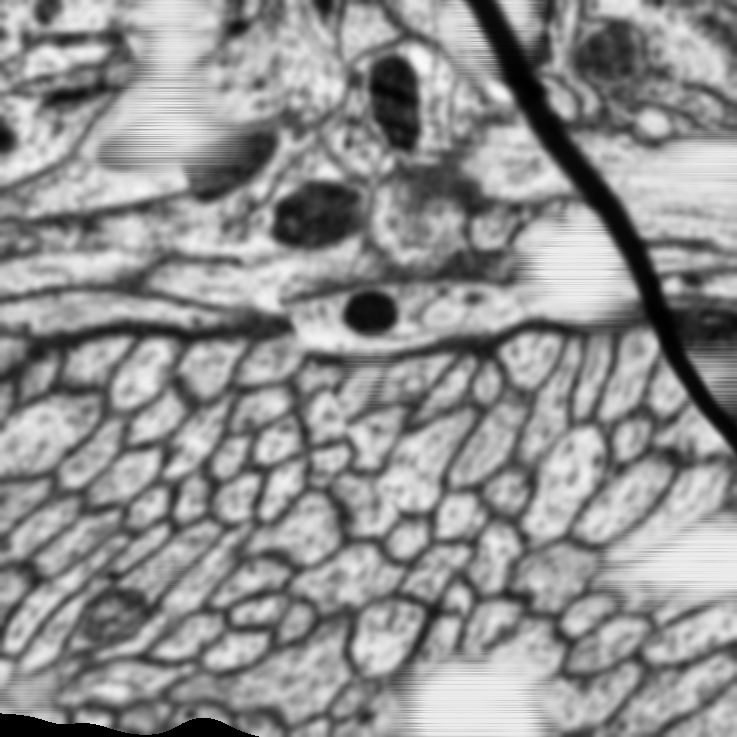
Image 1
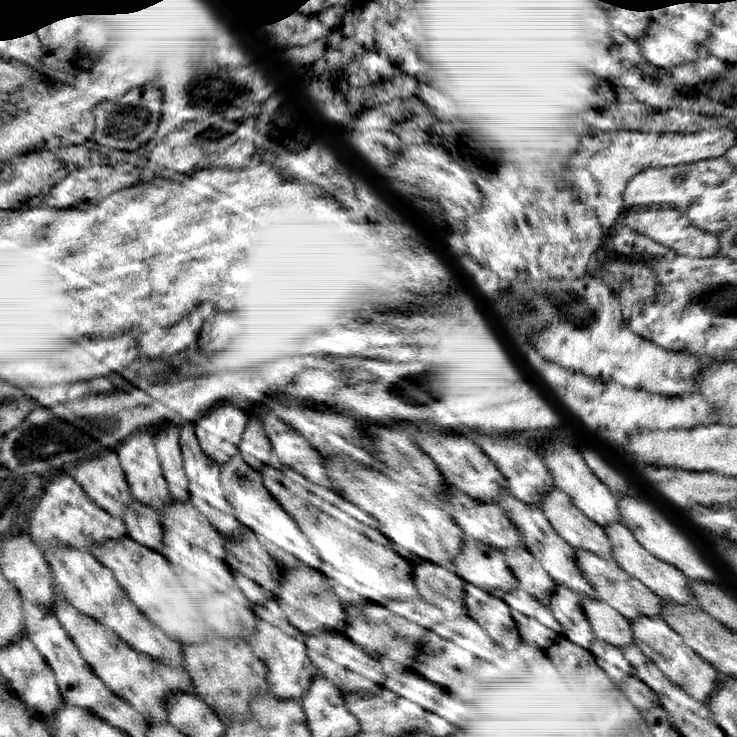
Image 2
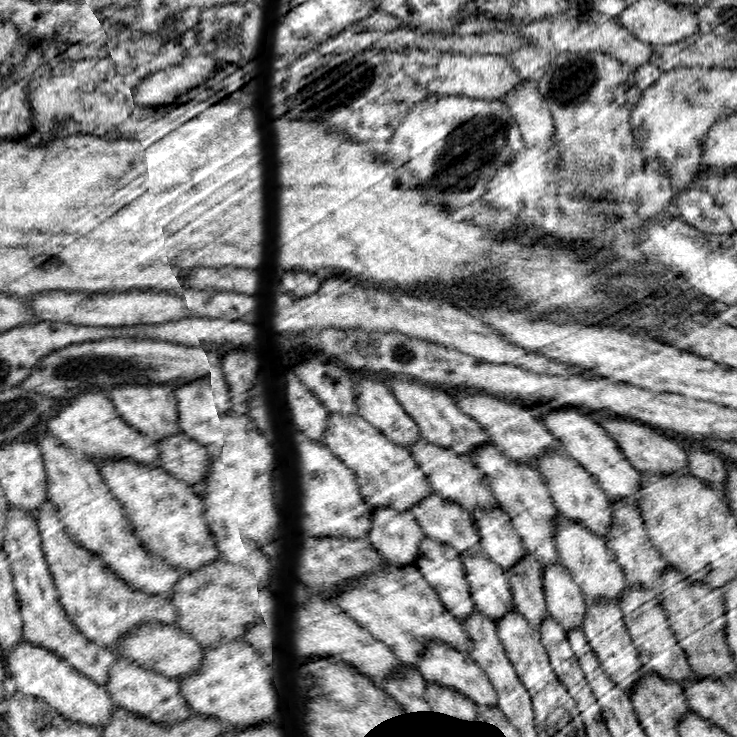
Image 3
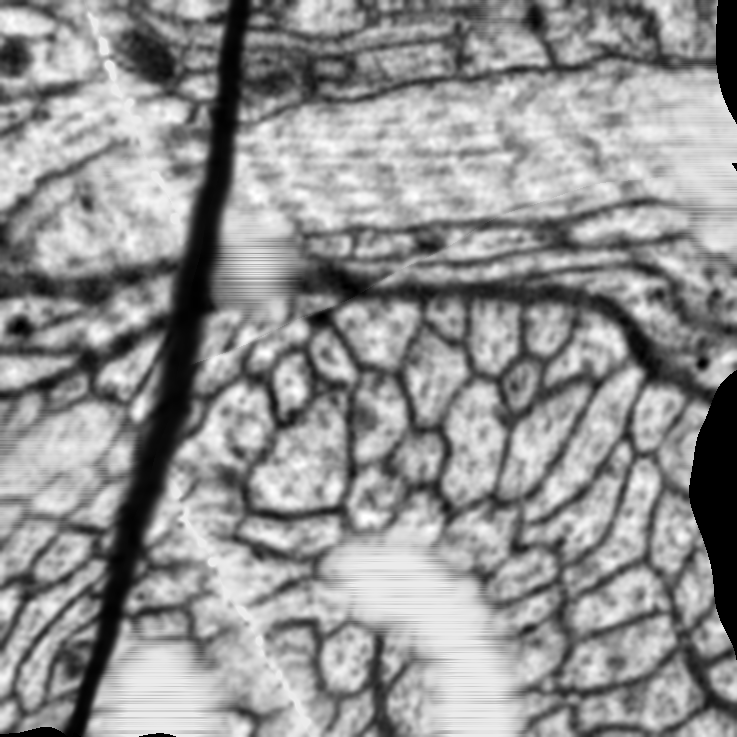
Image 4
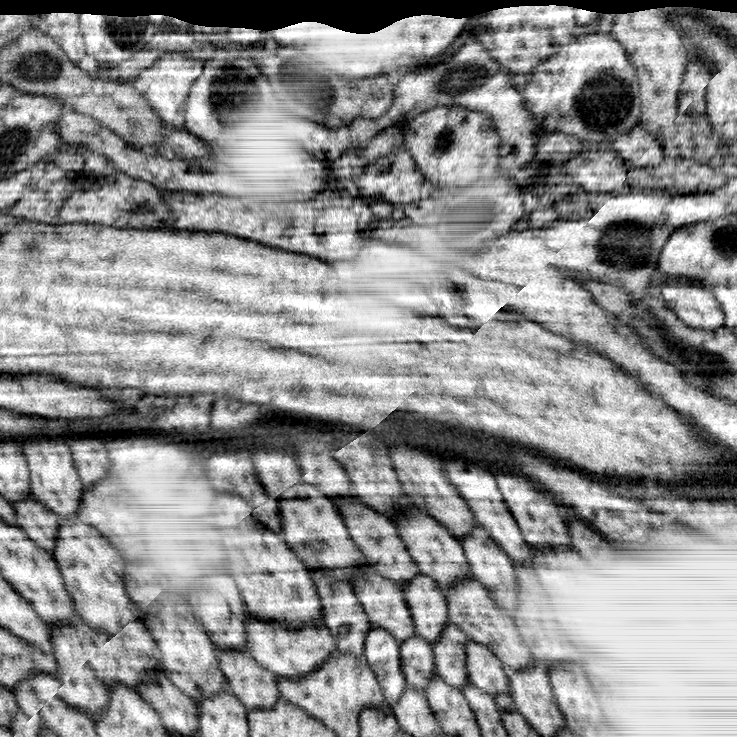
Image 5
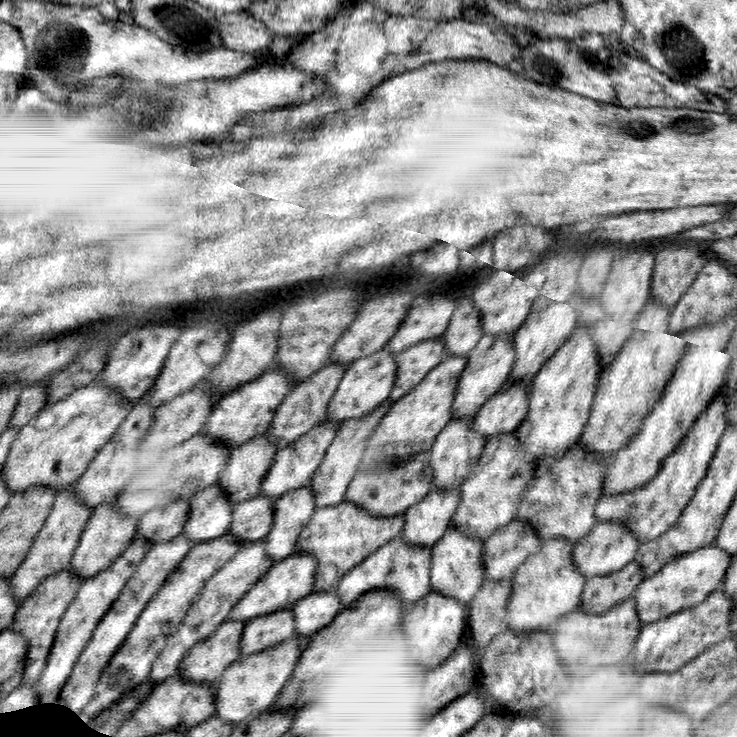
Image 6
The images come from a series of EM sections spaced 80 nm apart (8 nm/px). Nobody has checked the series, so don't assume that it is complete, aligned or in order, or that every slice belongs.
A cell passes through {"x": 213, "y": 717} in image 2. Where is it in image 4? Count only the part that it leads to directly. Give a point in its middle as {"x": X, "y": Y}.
{"x": 527, "y": 570}

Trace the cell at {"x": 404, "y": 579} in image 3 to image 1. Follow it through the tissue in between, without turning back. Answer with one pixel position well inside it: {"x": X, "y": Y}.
{"x": 309, "y": 532}

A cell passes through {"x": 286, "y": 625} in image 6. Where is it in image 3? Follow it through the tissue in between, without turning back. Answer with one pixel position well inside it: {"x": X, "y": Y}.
{"x": 445, "y": 702}

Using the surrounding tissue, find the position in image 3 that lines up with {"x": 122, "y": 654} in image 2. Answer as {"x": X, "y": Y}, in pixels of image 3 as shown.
{"x": 110, "y": 596}

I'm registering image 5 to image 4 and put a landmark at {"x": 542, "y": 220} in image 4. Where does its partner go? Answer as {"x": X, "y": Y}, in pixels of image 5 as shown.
{"x": 9, "y": 374}

